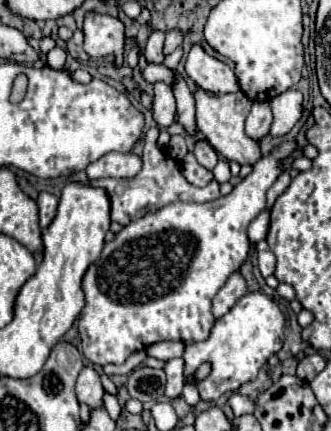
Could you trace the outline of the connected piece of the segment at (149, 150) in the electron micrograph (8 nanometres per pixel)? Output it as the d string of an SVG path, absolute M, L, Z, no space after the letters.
M149 127L145 131L145 145L143 145L143 169L131 177L131 179L113 179L113 177L107 177L107 179L95 179L91 181L91 185L95 187L103 187L107 189L109 193L109 199L111 199L111 219L121 223L121 225L129 225L131 221L135 219L141 219L143 215L147 213L153 213L169 203L175 203L175 201L195 201L195 203L205 203L205 201L213 201L219 197L219 183L213 181L209 183L209 187L201 189L201 187L195 187L191 185L189 181L185 181L183 173L179 171L179 165L175 159L171 159L167 155L165 149L161 149L157 145L157 127Z

